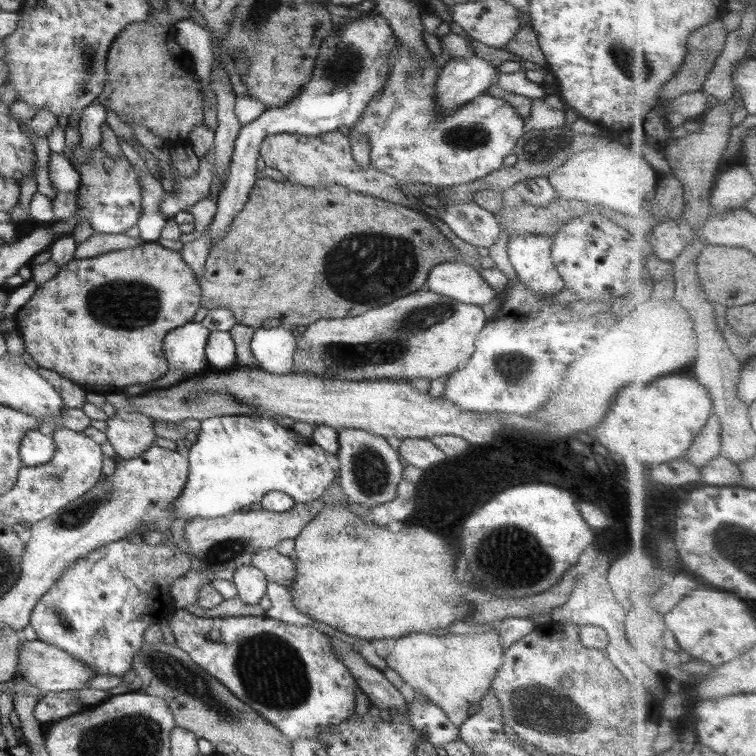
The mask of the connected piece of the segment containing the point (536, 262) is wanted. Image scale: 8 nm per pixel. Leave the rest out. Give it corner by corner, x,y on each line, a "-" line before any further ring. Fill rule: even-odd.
516,234
509,238
507,253
517,278
538,296
555,296
565,288
554,262
550,247
552,238
544,234

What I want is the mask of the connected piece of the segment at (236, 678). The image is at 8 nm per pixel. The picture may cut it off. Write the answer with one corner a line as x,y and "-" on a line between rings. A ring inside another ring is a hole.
176,609
166,620
175,643
190,655
192,662
274,724
290,743
298,738
316,739
320,730
328,730
330,726
344,722
355,712
355,677
342,659
334,654
328,636
313,626
286,624
264,615
198,618
185,609

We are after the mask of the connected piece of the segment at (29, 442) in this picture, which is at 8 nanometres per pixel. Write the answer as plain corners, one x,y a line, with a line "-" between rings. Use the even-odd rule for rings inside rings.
28,430
20,443
20,458
24,466
38,466
50,461
56,453
52,434
42,430

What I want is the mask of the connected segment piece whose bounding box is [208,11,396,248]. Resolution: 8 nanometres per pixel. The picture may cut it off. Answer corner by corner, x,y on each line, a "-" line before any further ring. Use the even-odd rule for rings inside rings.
374,11
370,17
350,21
342,27
340,34
332,34
322,41
310,80
291,102
284,106
268,107
257,120
242,126
234,140
234,152
224,189
218,194
217,212
209,224
210,248
226,233
226,229
250,197
254,182
259,178
256,160
264,138
272,134
319,136
338,131
341,126
352,127
357,124
375,95
382,93
391,76
391,55
394,50
396,37
392,27
380,13

